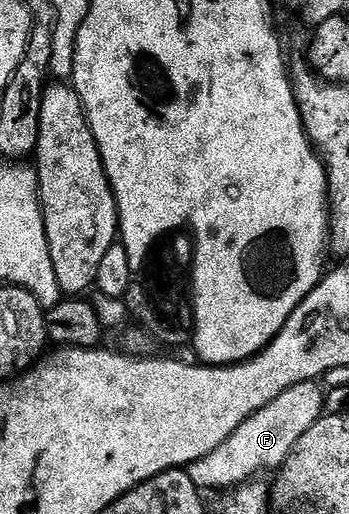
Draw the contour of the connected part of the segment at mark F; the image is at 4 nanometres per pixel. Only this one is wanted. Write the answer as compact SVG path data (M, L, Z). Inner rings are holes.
M316 380L299 382L275 397L253 417L242 422L211 453L191 463L187 468L190 480L201 491L223 491L256 478L256 474L261 471L278 470L291 455L297 441L323 417L324 413L325 393L322 386Z

